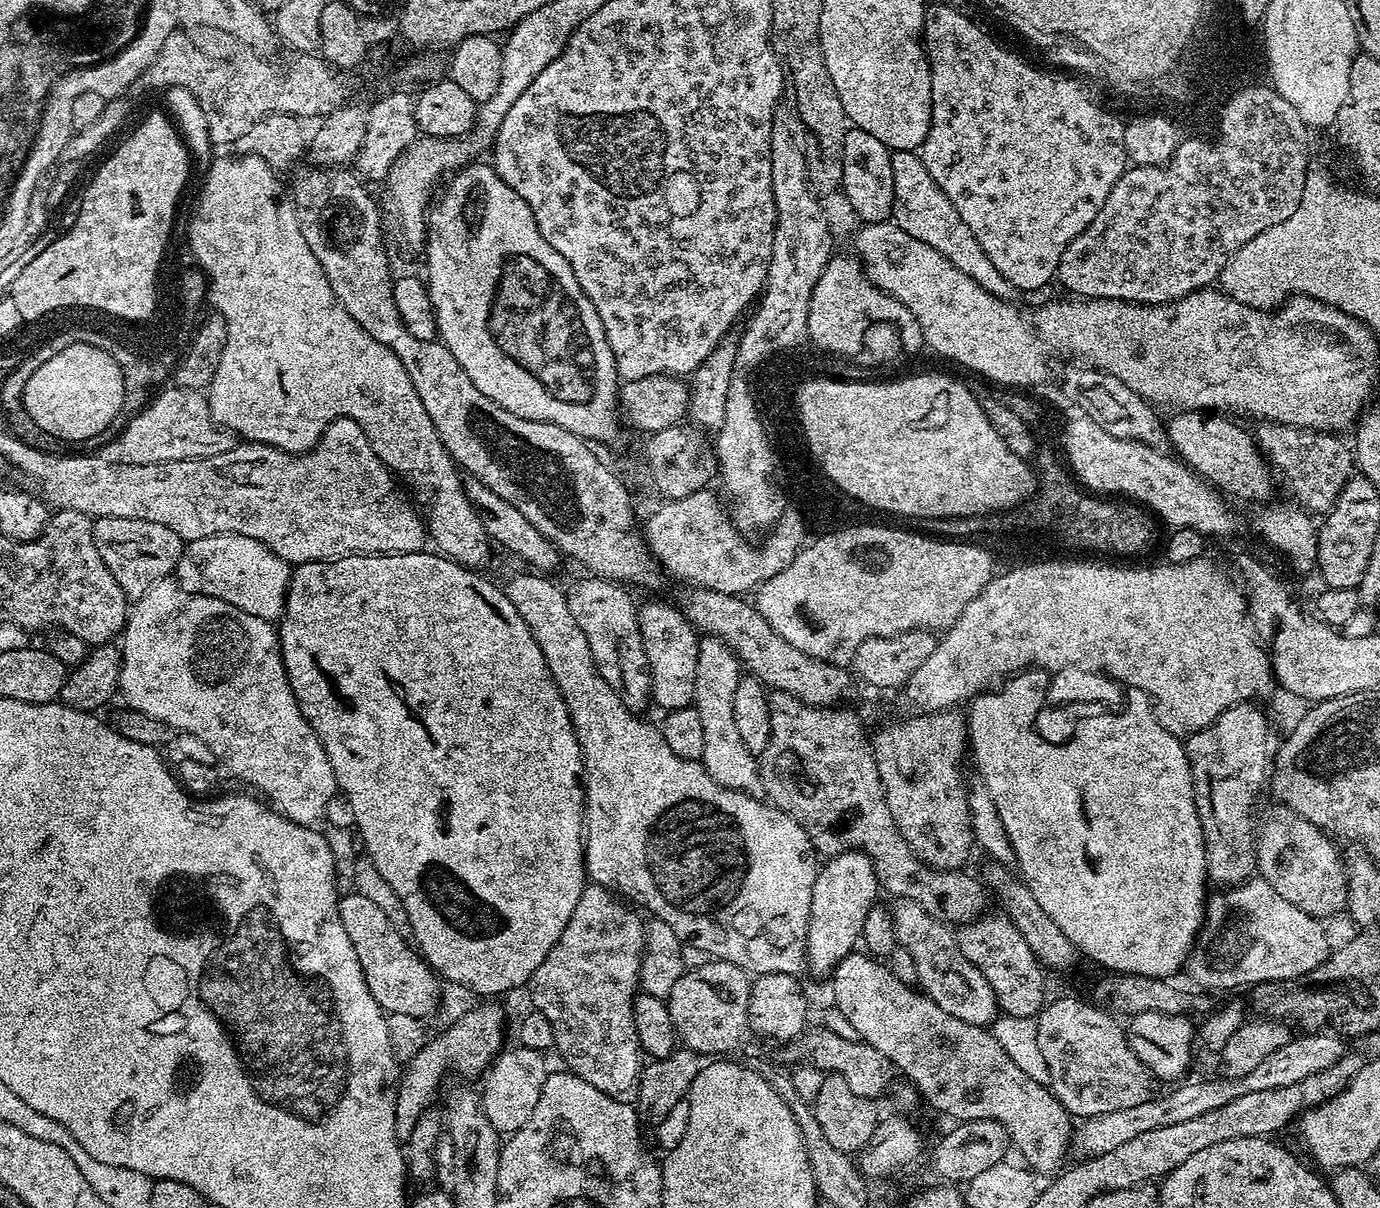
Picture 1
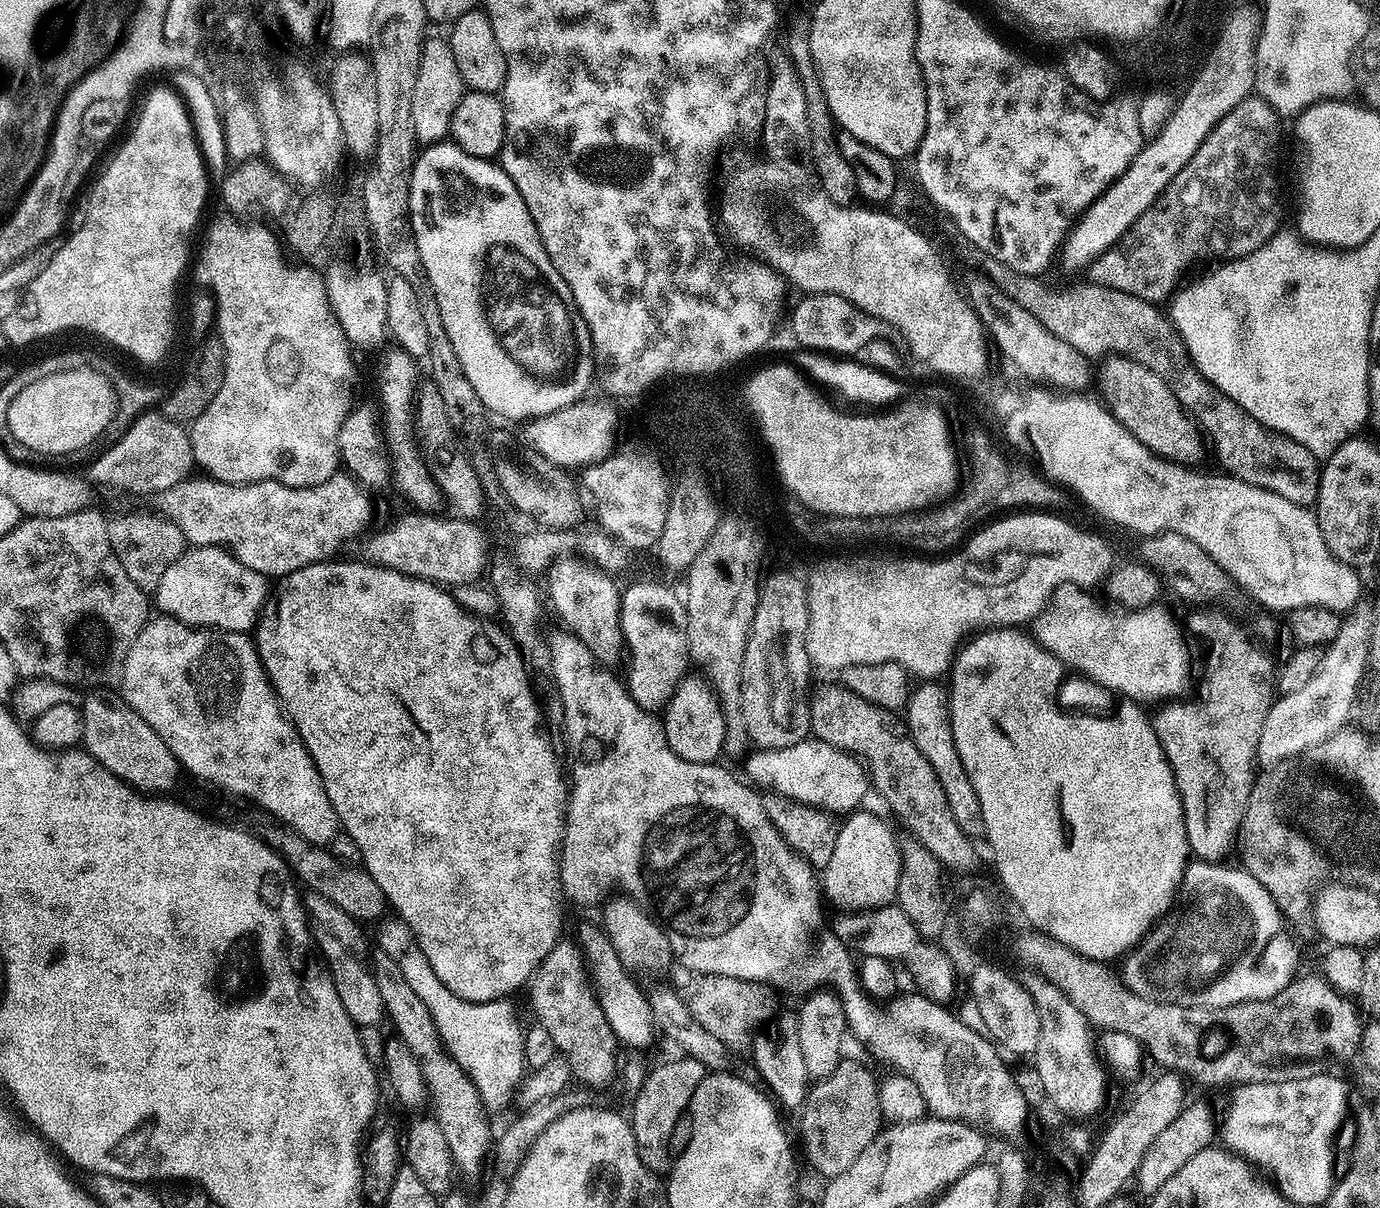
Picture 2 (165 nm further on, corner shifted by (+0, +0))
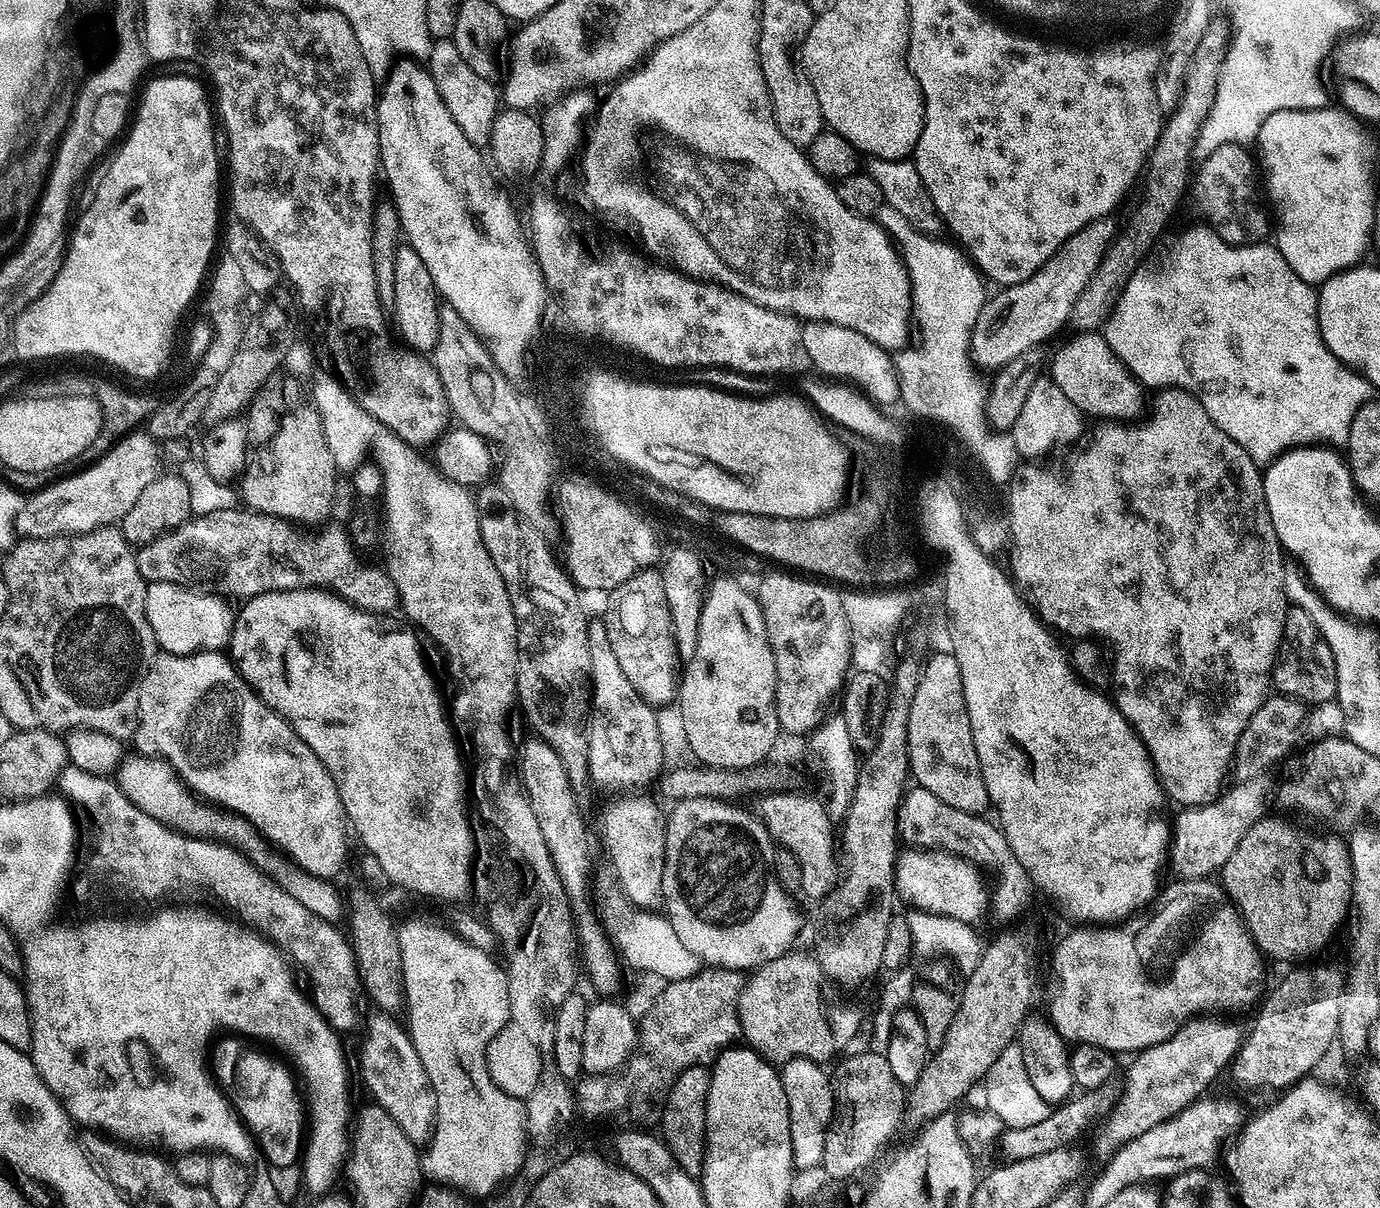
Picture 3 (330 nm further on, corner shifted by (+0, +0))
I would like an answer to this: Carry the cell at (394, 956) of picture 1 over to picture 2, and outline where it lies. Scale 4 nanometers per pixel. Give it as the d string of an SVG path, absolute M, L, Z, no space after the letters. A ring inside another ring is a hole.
M305 891L302 903L315 947L326 961L327 971L338 990L338 998L342 998L342 1006L346 1006L346 1014L350 1014L350 1018L357 1026L379 1025L385 1019L386 1013L382 998L378 994L378 986L372 977L369 949L367 947L364 949L364 936L360 933L361 925L354 917L344 913L334 902L320 893Z

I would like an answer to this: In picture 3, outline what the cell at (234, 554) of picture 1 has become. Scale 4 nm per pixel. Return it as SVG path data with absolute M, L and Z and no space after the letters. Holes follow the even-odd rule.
M158 582L148 584L146 618L150 622L150 630L154 630L157 645L165 652L188 656L191 652L224 650L232 638L234 619L234 608L227 603L231 604L223 595L208 590L189 590L182 584Z

